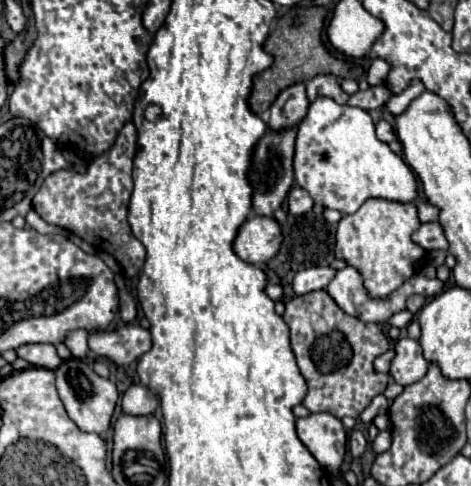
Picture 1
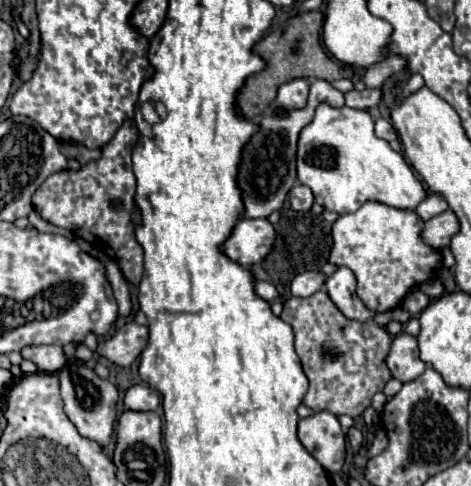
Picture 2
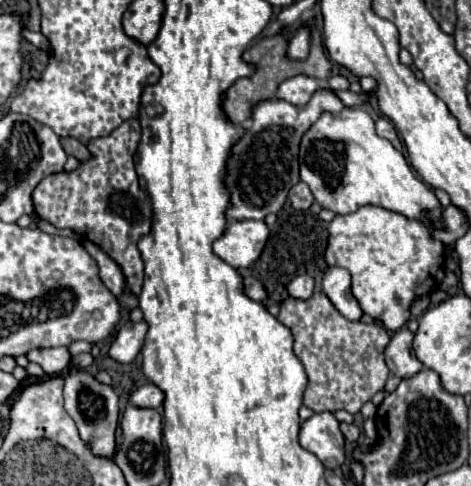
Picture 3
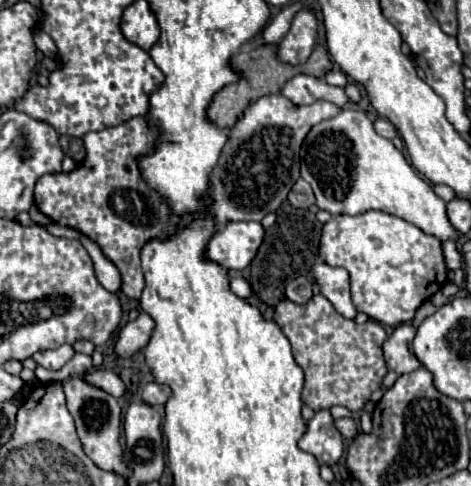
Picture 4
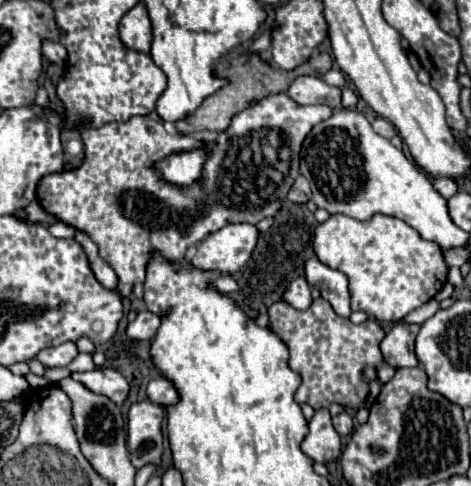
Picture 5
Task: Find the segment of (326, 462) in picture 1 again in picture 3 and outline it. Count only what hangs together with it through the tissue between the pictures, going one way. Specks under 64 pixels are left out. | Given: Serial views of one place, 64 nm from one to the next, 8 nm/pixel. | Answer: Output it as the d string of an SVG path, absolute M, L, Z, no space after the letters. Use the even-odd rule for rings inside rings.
M320 412L302 422L300 444L312 452L326 468L334 470L344 462L344 436L332 412Z

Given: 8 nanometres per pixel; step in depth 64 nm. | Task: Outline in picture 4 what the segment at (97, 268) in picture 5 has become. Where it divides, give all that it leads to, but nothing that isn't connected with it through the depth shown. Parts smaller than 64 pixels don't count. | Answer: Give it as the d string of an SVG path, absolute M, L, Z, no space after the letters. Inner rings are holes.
M80 236L80 244L84 244L86 252L90 254L100 284L102 284L106 290L110 290L110 292L118 292L118 290L120 290L120 284L122 284L120 270L102 254L100 246L98 246L96 242L92 242L88 236Z

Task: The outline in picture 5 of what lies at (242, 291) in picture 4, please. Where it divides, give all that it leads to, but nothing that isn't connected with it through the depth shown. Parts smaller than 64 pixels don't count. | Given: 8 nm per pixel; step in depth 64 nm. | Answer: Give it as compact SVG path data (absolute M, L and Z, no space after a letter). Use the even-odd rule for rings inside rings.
M218 274L218 276L216 276L216 288L220 288L220 292L224 292L224 294L240 292L238 282L236 282L232 276L228 276L228 274Z

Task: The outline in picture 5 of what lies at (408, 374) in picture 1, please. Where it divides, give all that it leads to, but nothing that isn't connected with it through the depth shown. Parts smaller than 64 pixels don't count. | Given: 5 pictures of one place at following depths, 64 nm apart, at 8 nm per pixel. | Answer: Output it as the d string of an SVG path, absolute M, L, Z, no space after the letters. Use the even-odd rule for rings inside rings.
M396 324L380 342L384 360L392 368L398 370L398 368L418 366L418 358L414 354L414 338L418 330L420 330L418 324Z

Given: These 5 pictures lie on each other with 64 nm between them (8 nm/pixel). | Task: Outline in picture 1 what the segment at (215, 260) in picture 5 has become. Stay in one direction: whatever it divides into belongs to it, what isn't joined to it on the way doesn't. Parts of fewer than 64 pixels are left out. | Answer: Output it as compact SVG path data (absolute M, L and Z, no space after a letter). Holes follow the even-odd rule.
M250 216L238 230L234 252L252 264L266 264L282 244L282 226L270 216Z

